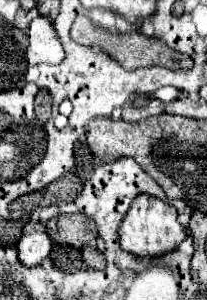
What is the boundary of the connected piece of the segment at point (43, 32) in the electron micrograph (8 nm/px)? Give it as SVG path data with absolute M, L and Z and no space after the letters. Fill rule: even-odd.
M38 16L30 22L28 28L30 36L30 46L26 50L28 64L60 64L64 60L64 50L62 44L56 36L54 26L50 24L48 18Z

